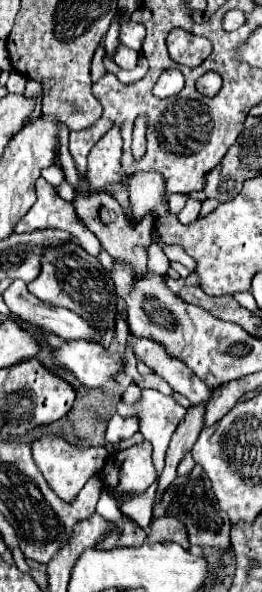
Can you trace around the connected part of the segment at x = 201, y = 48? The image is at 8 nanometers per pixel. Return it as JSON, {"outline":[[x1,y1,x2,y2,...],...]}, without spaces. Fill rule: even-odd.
{"outline":[[171,29,167,35,167,51,175,63,197,67,211,55,213,47,207,37,197,37,183,29]]}

